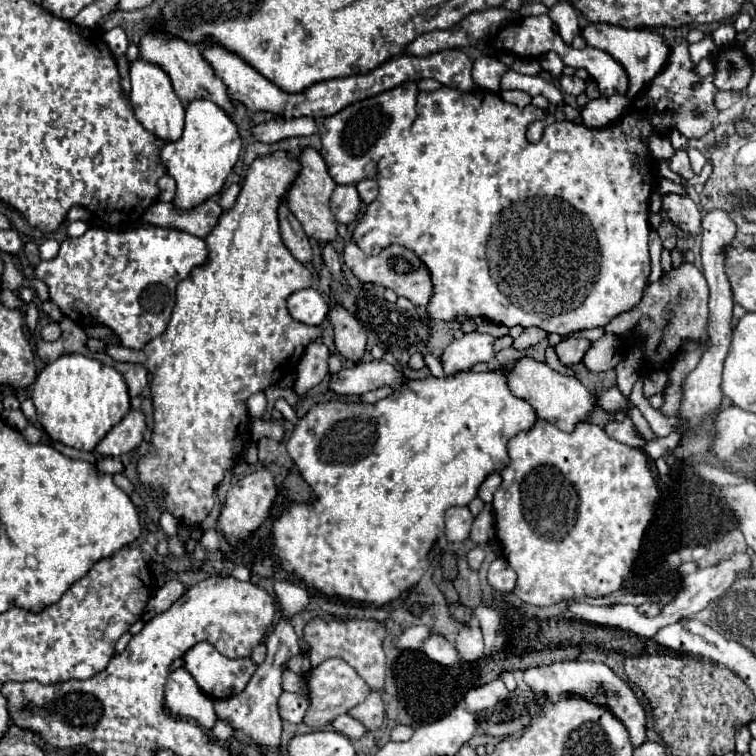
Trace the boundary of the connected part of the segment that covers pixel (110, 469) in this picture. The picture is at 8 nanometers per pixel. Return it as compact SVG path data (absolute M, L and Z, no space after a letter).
M101 457L101 459L97 459L97 463L95 463L95 467L101 471L101 473L119 473L121 469L123 469L123 463L121 461L115 461L115 459L111 459L111 457Z

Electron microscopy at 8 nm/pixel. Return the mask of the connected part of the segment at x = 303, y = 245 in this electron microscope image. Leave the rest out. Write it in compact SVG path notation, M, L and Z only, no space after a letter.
M281 199L281 205L277 209L277 215L279 215L279 229L281 229L281 237L283 237L285 247L291 251L291 255L295 259L299 259L301 263L309 263L311 257L313 257L311 243L309 243L309 239L307 239L307 235L305 235L305 231L301 227L301 223L287 209L283 199Z

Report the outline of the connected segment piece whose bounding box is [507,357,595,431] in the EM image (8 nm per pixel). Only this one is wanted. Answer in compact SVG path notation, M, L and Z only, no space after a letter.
M521 357L507 367L507 385L515 397L529 401L537 419L551 421L563 431L571 431L579 421L585 421L585 417L595 409L595 405L591 405L591 391L585 389L585 385L577 381L577 377L561 375L553 371L547 363L535 361L533 357Z

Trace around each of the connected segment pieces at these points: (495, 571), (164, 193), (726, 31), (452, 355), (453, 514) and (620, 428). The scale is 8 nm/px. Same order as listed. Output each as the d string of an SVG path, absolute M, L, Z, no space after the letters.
M497 557L497 559L489 565L487 581L489 581L489 585L491 585L495 591L507 595L507 593L511 593L511 589L515 589L517 573L513 571L513 567L507 563L505 557Z
M163 175L157 181L157 187L159 187L159 201L173 201L173 195L175 195L175 179L173 177Z
M731 24L721 25L718 29L711 32L711 38L715 45L721 49L731 45L735 41L737 31Z
M465 333L463 337L453 339L453 343L445 349L441 363L445 369L445 375L455 375L459 371L467 371L471 365L479 361L491 361L495 337L489 333Z
M451 507L445 511L445 535L451 543L463 543L469 537L473 515L467 507Z
M625 417L621 423L619 421L609 421L605 427L603 427L603 431L611 437L611 439L615 439L615 441L619 441L619 443L625 443L625 445L629 445L629 447L643 447L645 445L645 441L637 435L637 431L633 429L633 423L631 423L631 419L629 417Z

